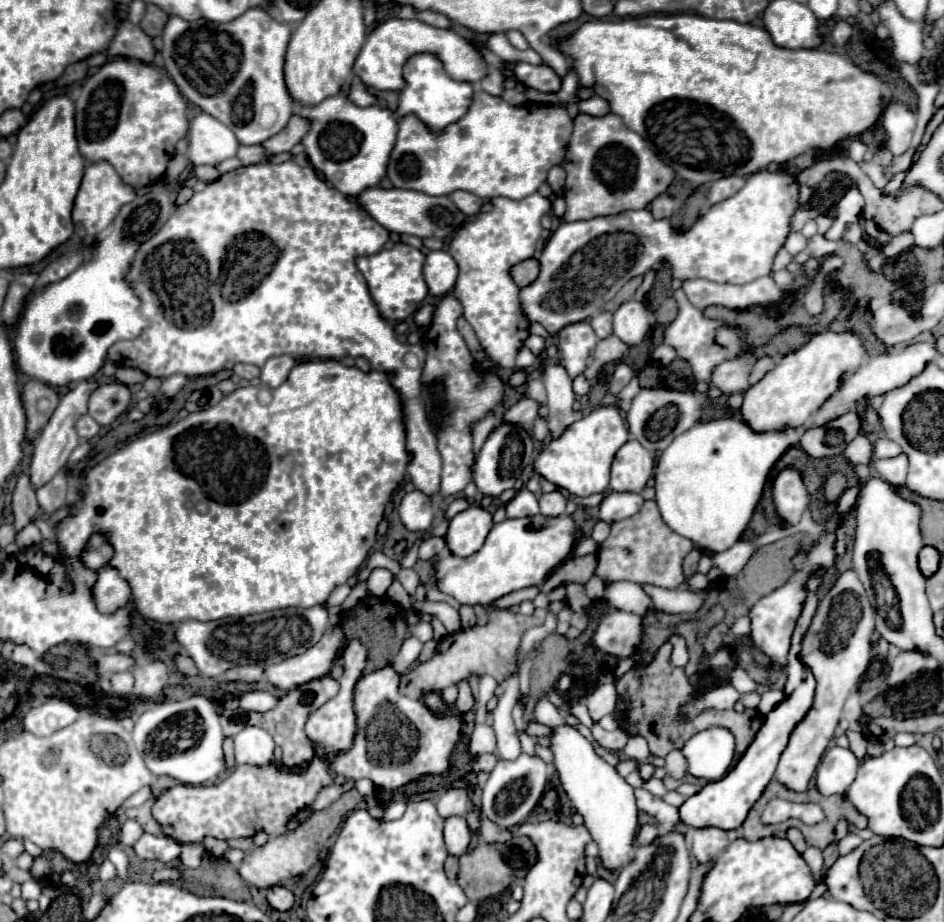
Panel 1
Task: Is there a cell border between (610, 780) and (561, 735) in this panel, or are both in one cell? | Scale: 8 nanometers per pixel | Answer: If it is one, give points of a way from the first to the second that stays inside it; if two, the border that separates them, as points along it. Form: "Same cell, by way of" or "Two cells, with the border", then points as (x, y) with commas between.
Same cell, by way of (579, 767)

